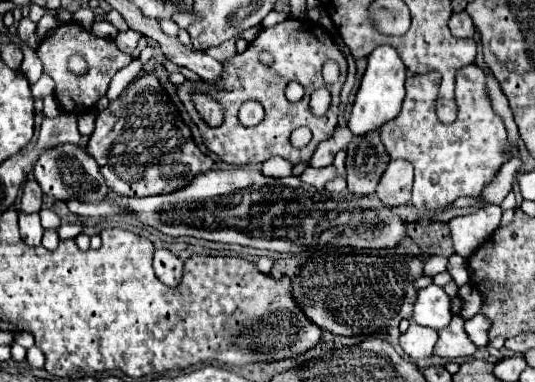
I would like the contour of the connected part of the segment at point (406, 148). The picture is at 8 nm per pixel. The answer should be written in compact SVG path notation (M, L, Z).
M478 66L460 68L454 90L458 116L452 124L442 124L436 116L440 74L434 70L430 74L414 74L406 80L402 112L380 128L380 138L390 158L404 158L414 166L412 204L418 210L438 210L460 196L478 196L494 180L500 166L512 154L518 154L518 150L508 150L504 122L494 114L484 84L486 76Z

